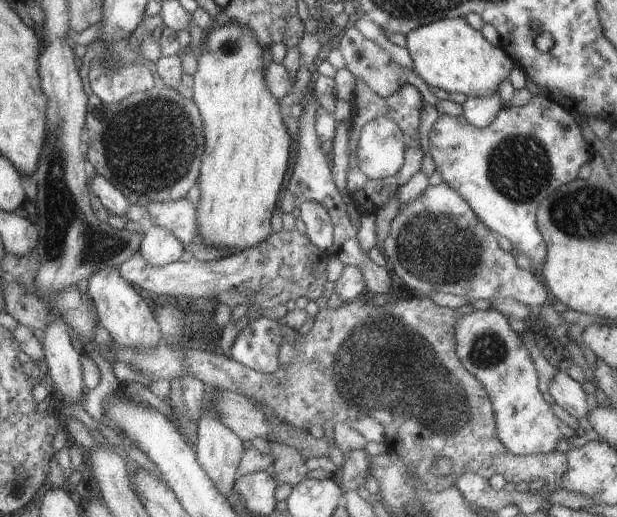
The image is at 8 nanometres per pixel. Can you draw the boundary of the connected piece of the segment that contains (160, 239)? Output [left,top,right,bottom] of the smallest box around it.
[138,225,183,266]

